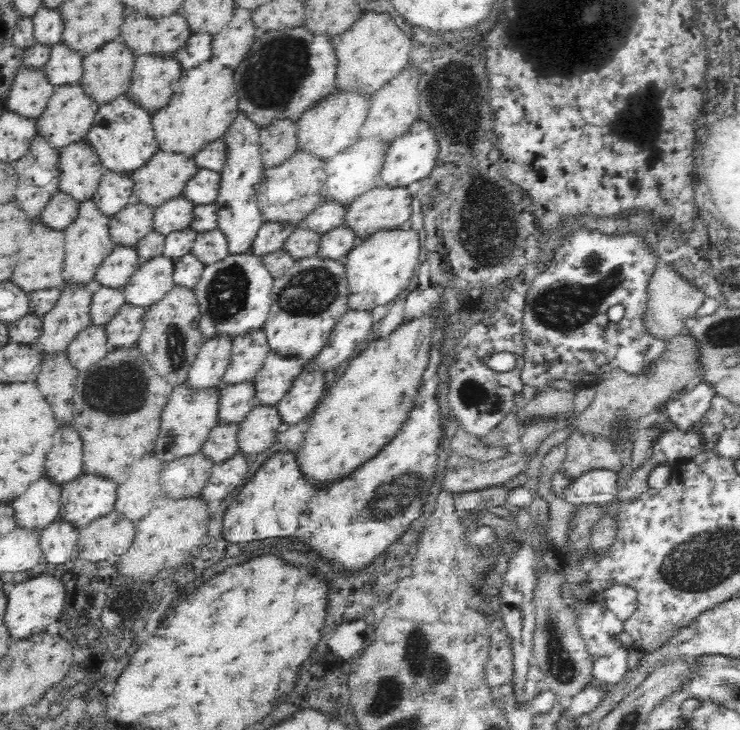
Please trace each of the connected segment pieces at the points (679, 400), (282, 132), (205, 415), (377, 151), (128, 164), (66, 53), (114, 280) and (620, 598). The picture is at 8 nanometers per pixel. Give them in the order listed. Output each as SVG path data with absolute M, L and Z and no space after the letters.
M698 382L696 385L680 388L659 405L658 415L682 429L692 429L703 418L710 400L716 394L716 389L710 382Z
M279 120L259 132L261 159L264 168L271 169L284 164L296 148L296 125L291 120Z
M180 385L173 387L170 400L161 416L161 427L153 446L154 454L165 464L183 457L200 453L210 431L219 424L217 417L217 389L206 391L190 391Z
M357 140L342 154L338 154L330 160L327 159L325 163L325 200L334 201L334 203L346 207L358 195L380 187L380 168L387 150L388 146L380 143L380 141Z
M126 94L111 103L97 107L94 115L94 124L88 130L85 140L92 147L92 152L104 171L129 175L140 166L144 166L156 154L158 148L154 142L150 114L136 108L136 103L133 103Z
M60 42L51 47L42 71L53 87L72 86L83 75L83 56Z
M114 246L104 263L100 264L95 278L96 285L120 289L128 283L141 264L135 247Z
M610 582L598 594L602 602L621 620L625 621L634 614L637 607L637 592L627 584Z

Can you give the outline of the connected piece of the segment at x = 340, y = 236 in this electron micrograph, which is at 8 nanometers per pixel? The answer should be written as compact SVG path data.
M338 227L320 236L319 249L315 256L325 261L340 261L356 245L357 238L348 227Z

